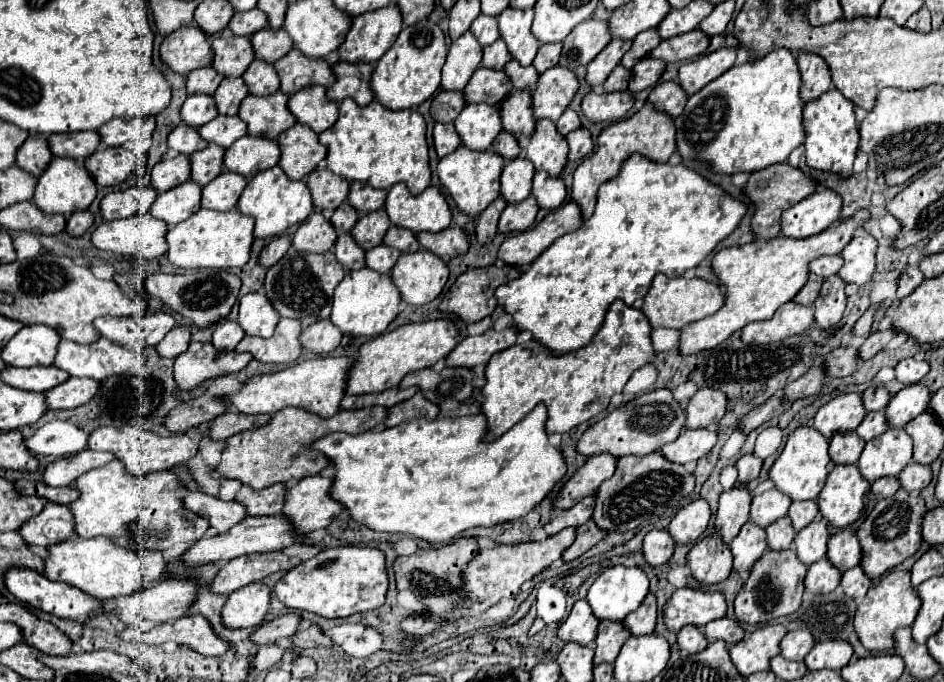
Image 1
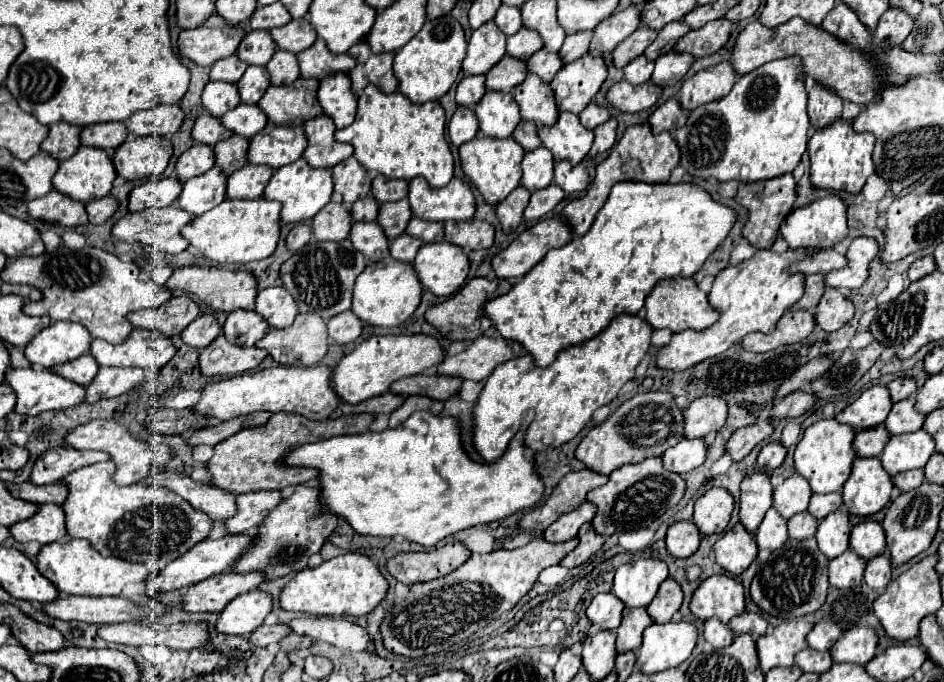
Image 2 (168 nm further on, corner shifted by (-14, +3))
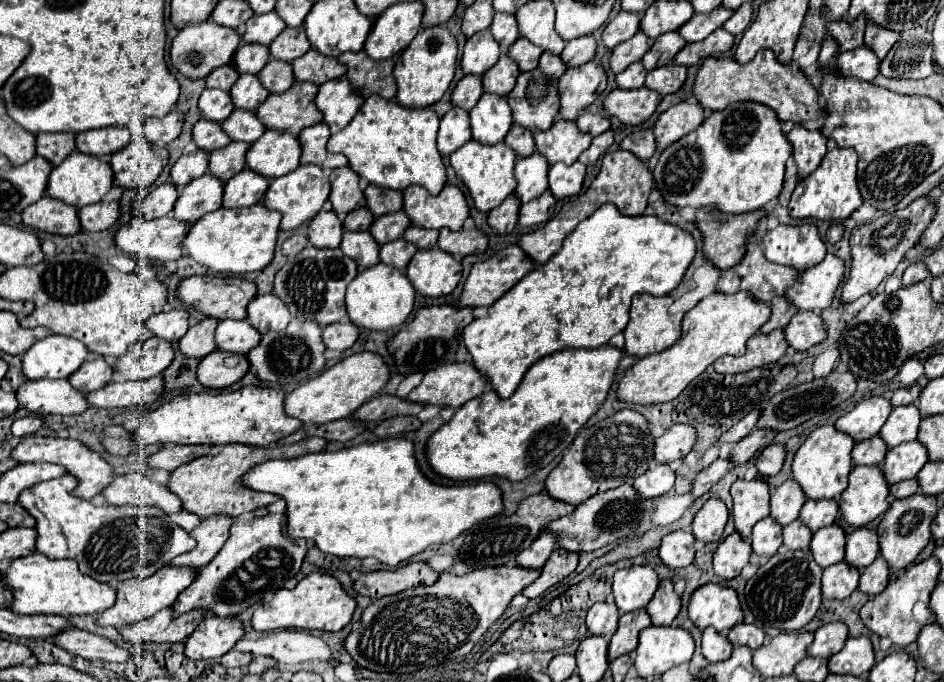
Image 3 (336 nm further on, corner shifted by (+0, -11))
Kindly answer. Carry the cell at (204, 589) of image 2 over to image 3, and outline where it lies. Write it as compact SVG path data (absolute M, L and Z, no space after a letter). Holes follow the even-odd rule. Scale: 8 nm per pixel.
M164 608L154 616L140 620L136 624L120 628L122 636L130 644L142 642L182 642L190 632L194 632L206 618L204 610L190 610L174 618L172 608Z

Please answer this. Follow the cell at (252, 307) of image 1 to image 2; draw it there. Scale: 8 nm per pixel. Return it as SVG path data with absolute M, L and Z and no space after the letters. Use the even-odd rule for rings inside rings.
M276 286L258 292L256 312L264 316L272 328L286 328L294 322L298 308L292 294L288 294L284 286Z

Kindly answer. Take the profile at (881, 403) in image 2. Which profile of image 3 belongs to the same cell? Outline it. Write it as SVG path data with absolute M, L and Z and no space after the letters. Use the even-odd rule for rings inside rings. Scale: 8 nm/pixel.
M870 396L862 402L858 402L854 406L854 410L850 410L842 418L838 418L836 428L850 434L856 442L860 442L860 440L866 440L866 438L878 434L878 430L882 428L882 424L886 422L890 412L892 412L890 400L886 400L882 396Z

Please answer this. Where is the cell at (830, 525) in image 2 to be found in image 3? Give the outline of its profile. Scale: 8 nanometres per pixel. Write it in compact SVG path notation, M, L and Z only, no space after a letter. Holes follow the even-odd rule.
M838 524L824 526L812 534L810 542L810 554L814 556L814 562L820 568L826 568L834 562L844 560L844 530Z

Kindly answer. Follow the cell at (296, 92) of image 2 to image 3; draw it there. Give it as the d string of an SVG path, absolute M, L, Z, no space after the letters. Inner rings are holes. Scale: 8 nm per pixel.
M294 82L286 92L270 94L256 110L256 116L262 124L266 124L268 130L290 132L298 136L302 128L322 122L322 114L314 106L316 92L316 84Z

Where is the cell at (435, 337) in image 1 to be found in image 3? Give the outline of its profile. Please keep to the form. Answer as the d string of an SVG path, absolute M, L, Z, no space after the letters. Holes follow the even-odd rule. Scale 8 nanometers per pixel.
M358 352L358 354L352 354L352 356L336 362L328 370L320 372L316 378L310 378L302 386L298 386L294 392L290 392L286 396L284 406L290 416L302 420L304 424L308 424L308 422L326 424L332 420L348 418L360 408L360 404L364 404L366 400L376 396L388 384L390 376L392 376L390 368L382 356L378 356L374 352Z

